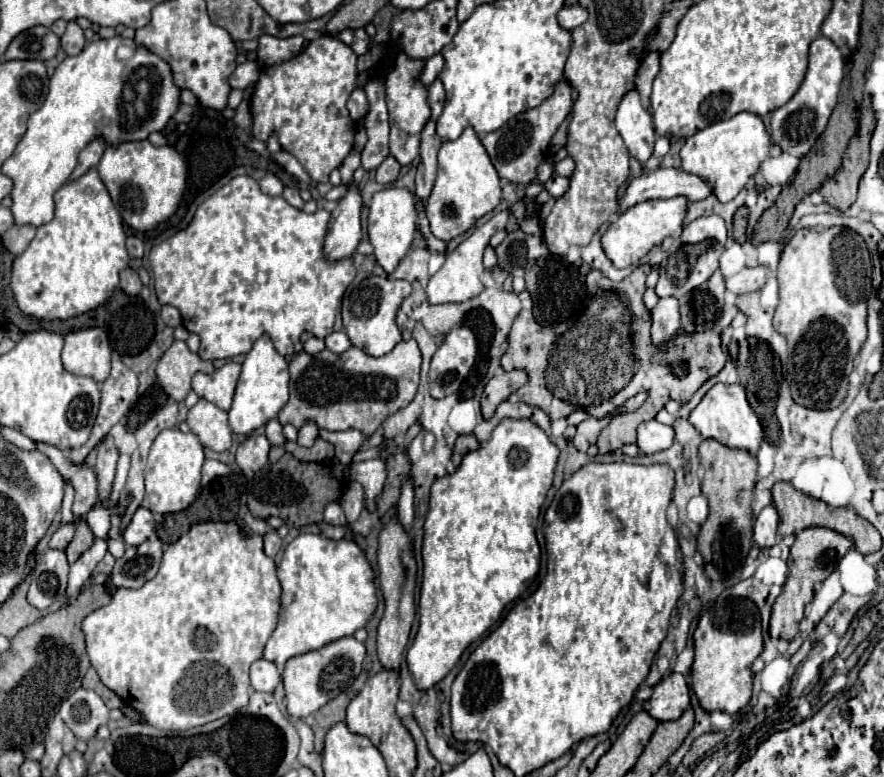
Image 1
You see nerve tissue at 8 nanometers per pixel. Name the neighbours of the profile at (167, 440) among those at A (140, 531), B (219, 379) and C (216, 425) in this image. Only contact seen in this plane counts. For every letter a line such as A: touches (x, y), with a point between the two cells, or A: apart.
A: touches (149, 510)
B: apart
C: touches (196, 436)

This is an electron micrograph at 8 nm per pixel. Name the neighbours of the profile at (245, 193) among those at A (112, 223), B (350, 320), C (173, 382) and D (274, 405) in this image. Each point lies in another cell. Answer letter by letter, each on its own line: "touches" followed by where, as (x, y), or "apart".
A: apart
B: touches (341, 305)
C: touches (203, 358)
D: touches (272, 344)

